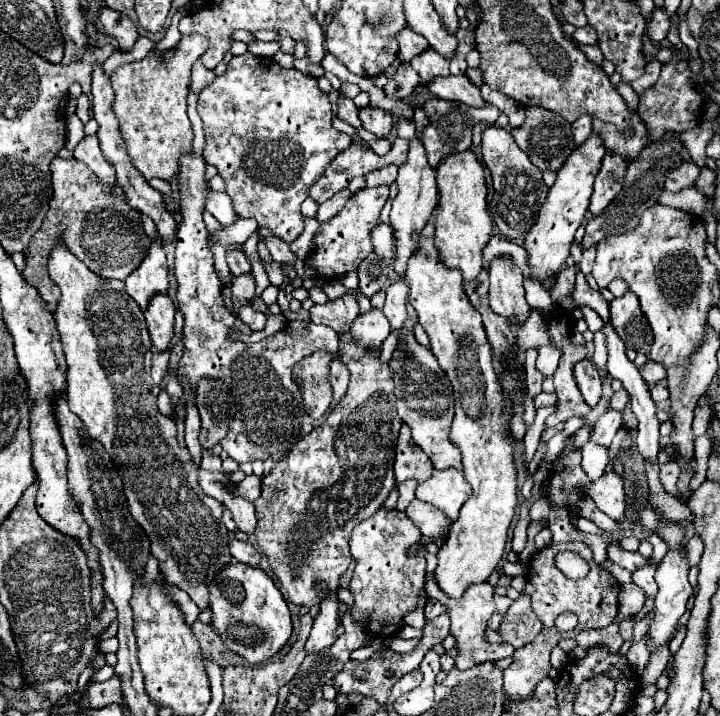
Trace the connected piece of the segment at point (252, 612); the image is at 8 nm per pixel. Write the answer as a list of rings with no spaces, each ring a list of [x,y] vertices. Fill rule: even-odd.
[[[234,562],[218,574],[218,582],[210,586],[212,628],[222,642],[250,664],[262,664],[278,654],[292,636],[292,616],[282,592],[262,568],[242,566]]]

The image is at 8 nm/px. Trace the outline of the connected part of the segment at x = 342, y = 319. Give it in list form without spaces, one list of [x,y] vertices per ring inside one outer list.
[[[350,292],[336,298],[336,300],[328,300],[326,304],[314,304],[310,308],[312,322],[330,326],[338,334],[346,332],[356,316],[358,316],[358,300]]]

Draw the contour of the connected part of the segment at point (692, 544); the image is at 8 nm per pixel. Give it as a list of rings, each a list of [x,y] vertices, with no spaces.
[[[694,536],[688,540],[688,546],[686,546],[686,554],[688,554],[688,562],[690,566],[696,566],[700,562],[700,556],[702,556],[702,550],[704,550],[704,542],[700,536]]]

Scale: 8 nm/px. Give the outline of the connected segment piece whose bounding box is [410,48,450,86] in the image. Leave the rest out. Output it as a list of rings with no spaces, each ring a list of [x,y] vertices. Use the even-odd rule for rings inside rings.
[[[426,50],[426,54],[420,54],[418,58],[414,58],[410,62],[410,66],[418,72],[420,76],[420,86],[428,86],[436,76],[448,76],[450,70],[448,70],[448,64],[446,58],[442,58],[440,54],[434,54],[434,50]]]

